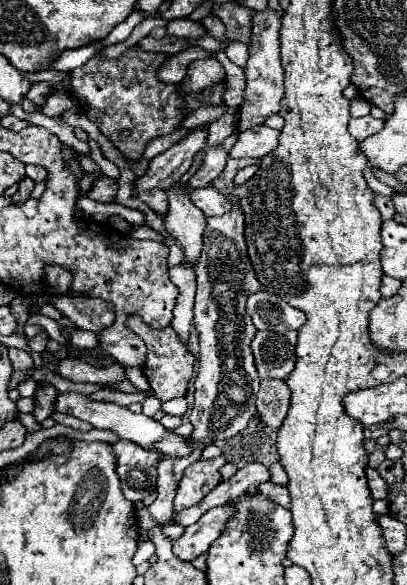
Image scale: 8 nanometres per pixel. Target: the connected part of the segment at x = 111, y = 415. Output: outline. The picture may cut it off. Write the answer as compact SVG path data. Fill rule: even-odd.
M60 393L58 403L56 403L56 411L70 413L70 415L90 423L96 429L108 429L108 431L116 433L118 439L126 439L126 441L132 441L132 443L140 445L142 449L156 451L160 457L182 457L182 455L190 455L194 451L194 441L190 437L182 437L182 435L162 427L160 421L156 421L152 417L146 417L144 413L136 415L130 409L120 407L116 403L90 401L88 395L80 395L80 393Z

